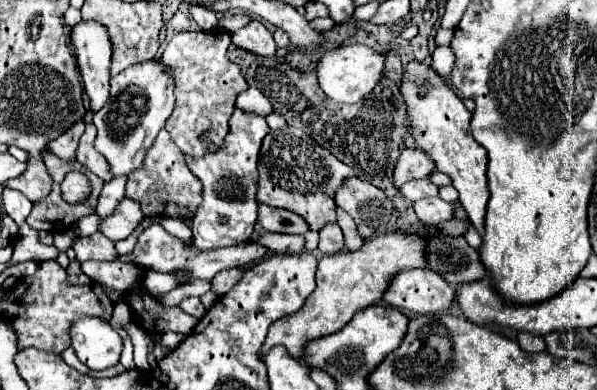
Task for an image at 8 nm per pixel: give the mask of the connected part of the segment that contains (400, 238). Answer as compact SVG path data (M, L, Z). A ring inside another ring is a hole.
M422 227L412 233L374 235L358 251L324 255L316 269L316 289L308 295L308 299L300 311L284 317L284 319L278 319L276 323L270 325L266 341L258 353L260 359L264 359L264 353L268 353L268 349L282 345L282 347L286 347L286 351L292 357L296 357L304 363L306 345L310 341L338 333L354 317L354 313L358 313L360 309L364 309L372 303L378 303L382 299L382 293L388 287L388 281L398 271L426 267L424 245L420 241L424 231L428 233L430 227Z

